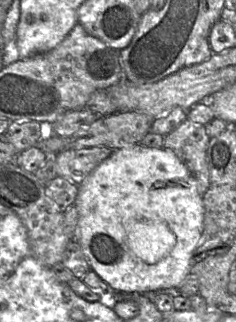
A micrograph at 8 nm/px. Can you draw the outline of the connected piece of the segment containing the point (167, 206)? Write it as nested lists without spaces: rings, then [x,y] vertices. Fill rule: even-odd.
[[[136,144],[112,151],[111,156],[104,160],[79,187],[74,204],[76,204],[79,214],[75,240],[79,243],[86,256],[91,271],[95,272],[116,293],[148,294],[177,288],[191,272],[193,253],[198,247],[204,229],[205,208],[203,194],[200,192],[199,185],[189,169],[171,150],[148,148]]]

